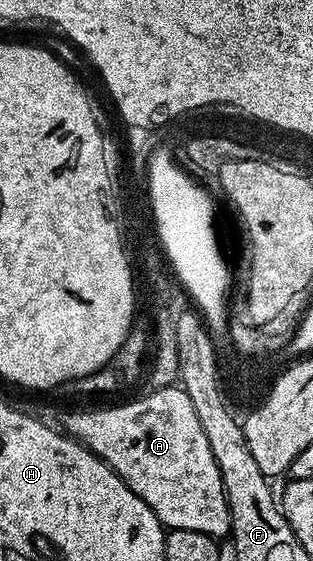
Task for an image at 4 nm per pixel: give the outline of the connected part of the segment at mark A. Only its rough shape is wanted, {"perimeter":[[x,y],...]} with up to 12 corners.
{"perimeter":[[180,385],[63,430],[165,528],[232,529],[218,465]]}

